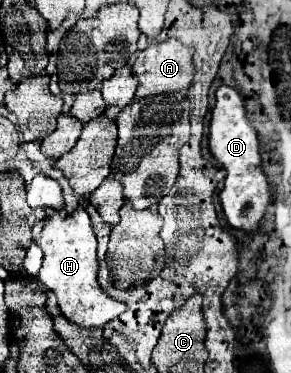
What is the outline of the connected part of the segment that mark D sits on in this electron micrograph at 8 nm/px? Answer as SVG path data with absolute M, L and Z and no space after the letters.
M220 87L216 91L216 105L210 117L208 147L212 157L220 161L222 167L226 169L224 189L220 191L220 203L228 225L234 229L242 229L246 233L258 231L272 195L270 195L268 179L260 169L260 151L258 151L256 131L246 117L244 99L236 89Z

